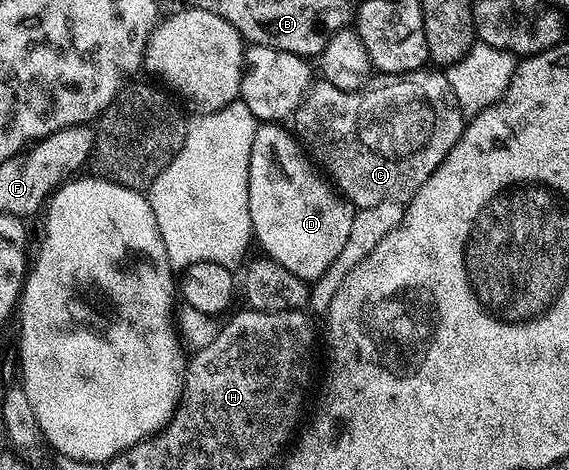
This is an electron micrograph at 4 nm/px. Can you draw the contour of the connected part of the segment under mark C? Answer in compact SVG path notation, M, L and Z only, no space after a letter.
M441 69L429 70L408 71L407 73L399 73L398 75L378 74L361 91L335 89L335 85L321 81L310 90L304 102L293 112L291 116L291 130L293 134L297 136L301 146L311 156L314 164L319 165L320 170L328 176L332 186L340 194L344 195L353 204L354 208L360 209L370 207L371 205L379 205L383 201L408 201L412 199L413 194L419 189L419 185L423 185L423 181L427 181L431 177L431 173L435 173L435 169L439 169L443 157L447 157L447 153L451 153L451 149L459 141L461 130L463 130L467 122L466 116L455 101L455 93L447 81L445 71Z

